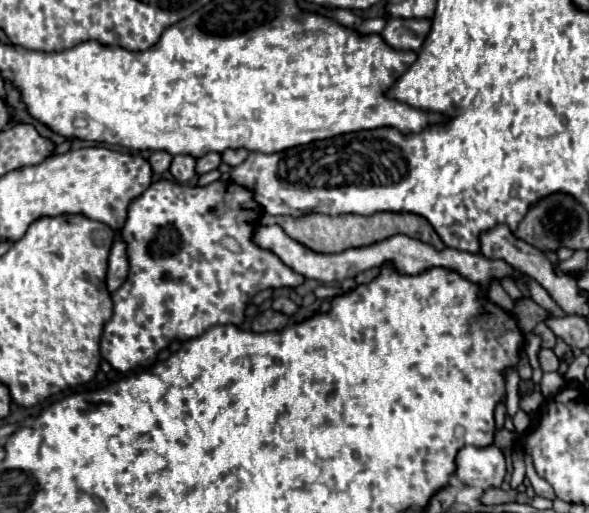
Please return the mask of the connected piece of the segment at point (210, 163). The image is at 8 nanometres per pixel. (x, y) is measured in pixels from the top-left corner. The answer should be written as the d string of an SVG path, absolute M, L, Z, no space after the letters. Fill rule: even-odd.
M208 153L204 157L200 157L200 161L196 161L196 173L208 173L212 169L216 169L220 165L220 155L218 153Z

